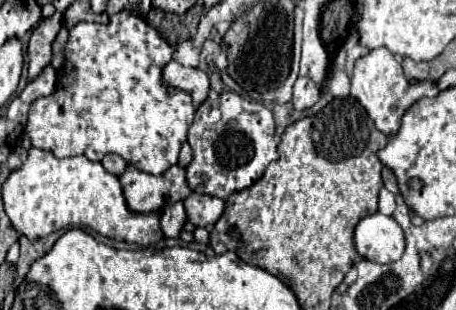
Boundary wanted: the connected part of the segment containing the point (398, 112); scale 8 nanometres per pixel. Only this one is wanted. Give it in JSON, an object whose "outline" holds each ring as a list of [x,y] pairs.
{"outline":[[[385,48],[371,50],[369,54],[357,58],[357,62],[355,62],[353,76],[351,76],[351,96],[363,104],[369,118],[375,122],[377,130],[381,130],[383,134],[395,134],[399,130],[401,116],[407,112],[407,108],[413,102],[417,102],[423,96],[437,96],[437,94],[439,94],[439,90],[437,90],[435,82],[429,82],[429,80],[409,82],[403,76],[401,64]]]}

